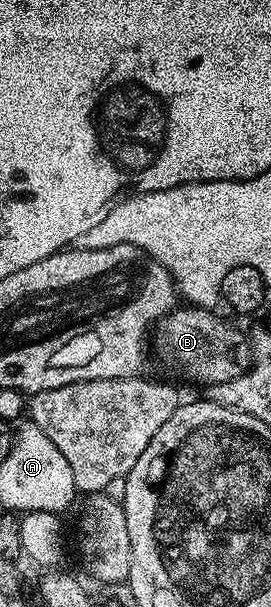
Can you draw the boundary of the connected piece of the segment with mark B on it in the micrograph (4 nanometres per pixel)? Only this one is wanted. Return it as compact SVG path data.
M176 306L159 321L153 332L153 348L179 376L195 380L204 386L233 382L241 374L251 371L251 342L248 333L242 332L210 308Z

